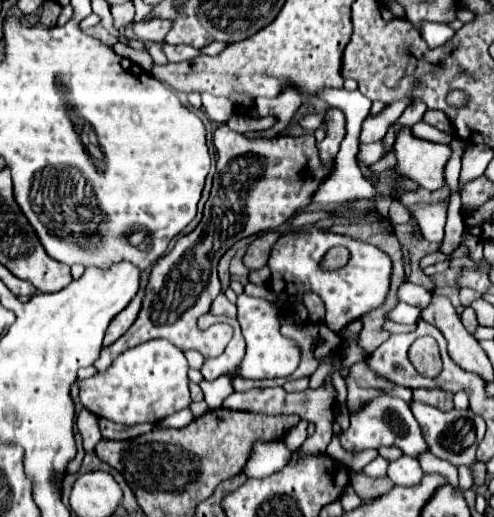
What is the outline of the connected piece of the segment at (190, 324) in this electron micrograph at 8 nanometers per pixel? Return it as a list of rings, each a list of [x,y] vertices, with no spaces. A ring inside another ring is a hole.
[[[224,123],[214,131],[212,141],[218,149],[218,161],[210,199],[204,207],[204,217],[192,233],[180,237],[174,249],[156,263],[138,319],[114,345],[102,347],[100,357],[94,361],[98,371],[106,369],[126,349],[150,339],[166,339],[182,351],[196,349],[206,359],[224,353],[224,347],[232,337],[232,327],[228,323],[216,323],[208,331],[200,331],[196,327],[198,317],[208,313],[212,301],[222,293],[216,273],[220,257],[236,241],[284,225],[298,209],[310,203],[316,189],[332,173],[332,169],[322,167],[312,133],[300,137],[248,141],[244,135],[234,133]]]

